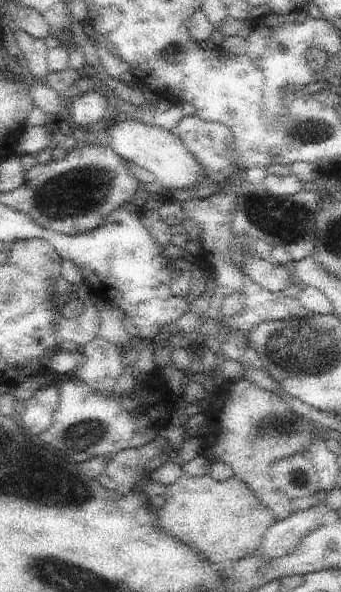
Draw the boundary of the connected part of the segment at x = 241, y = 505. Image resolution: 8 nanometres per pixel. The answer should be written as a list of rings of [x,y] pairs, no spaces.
[[[183,473],[172,484],[166,486],[164,507],[157,510],[157,527],[166,534],[173,535],[182,543],[188,543],[202,551],[200,555],[212,566],[213,570],[221,572],[224,568],[235,566],[243,557],[258,553],[260,544],[266,532],[274,525],[272,512],[250,491],[250,488],[236,476],[219,482],[210,474],[193,476]]]

